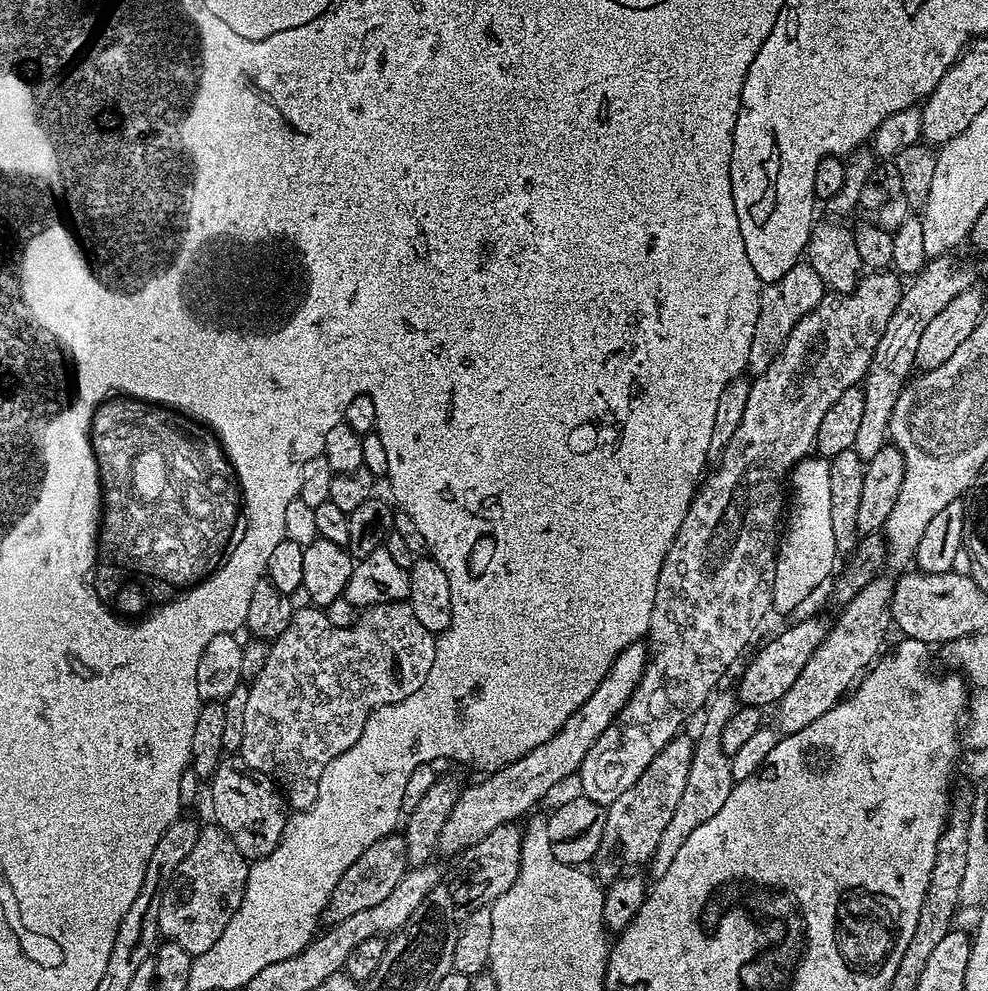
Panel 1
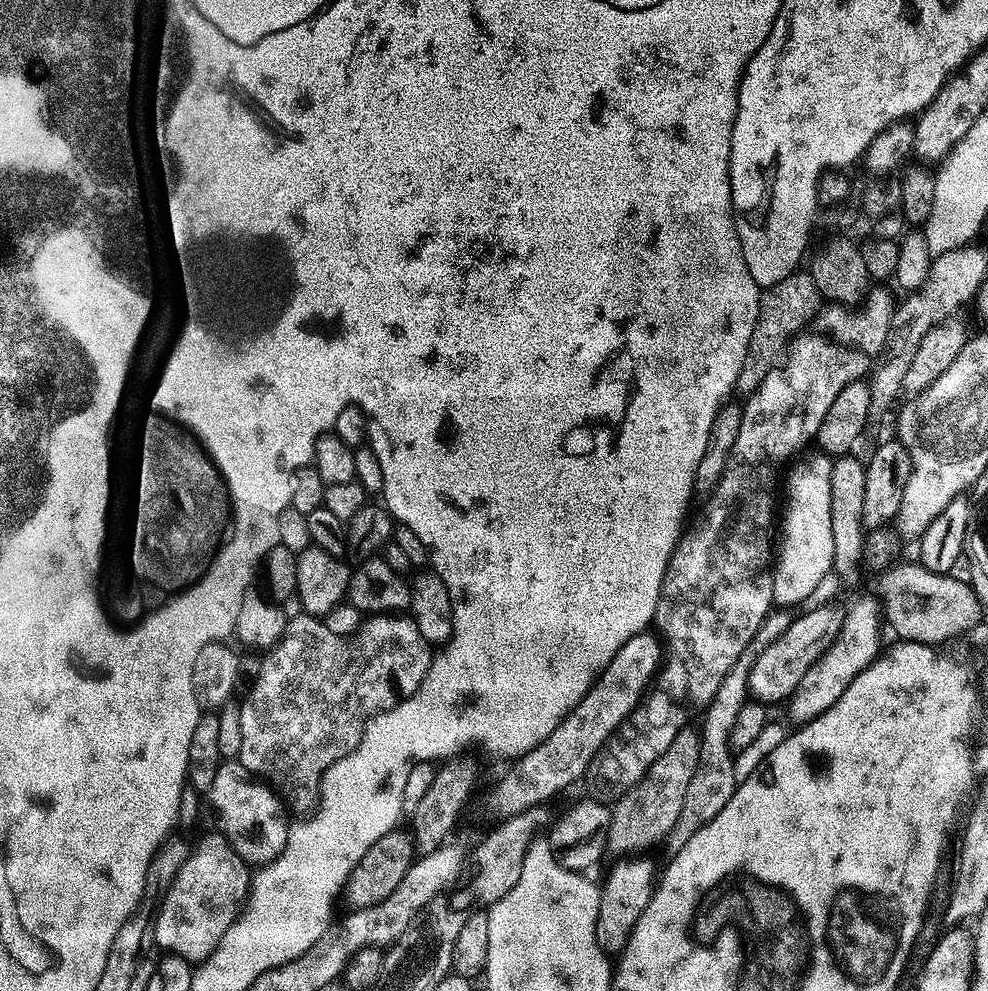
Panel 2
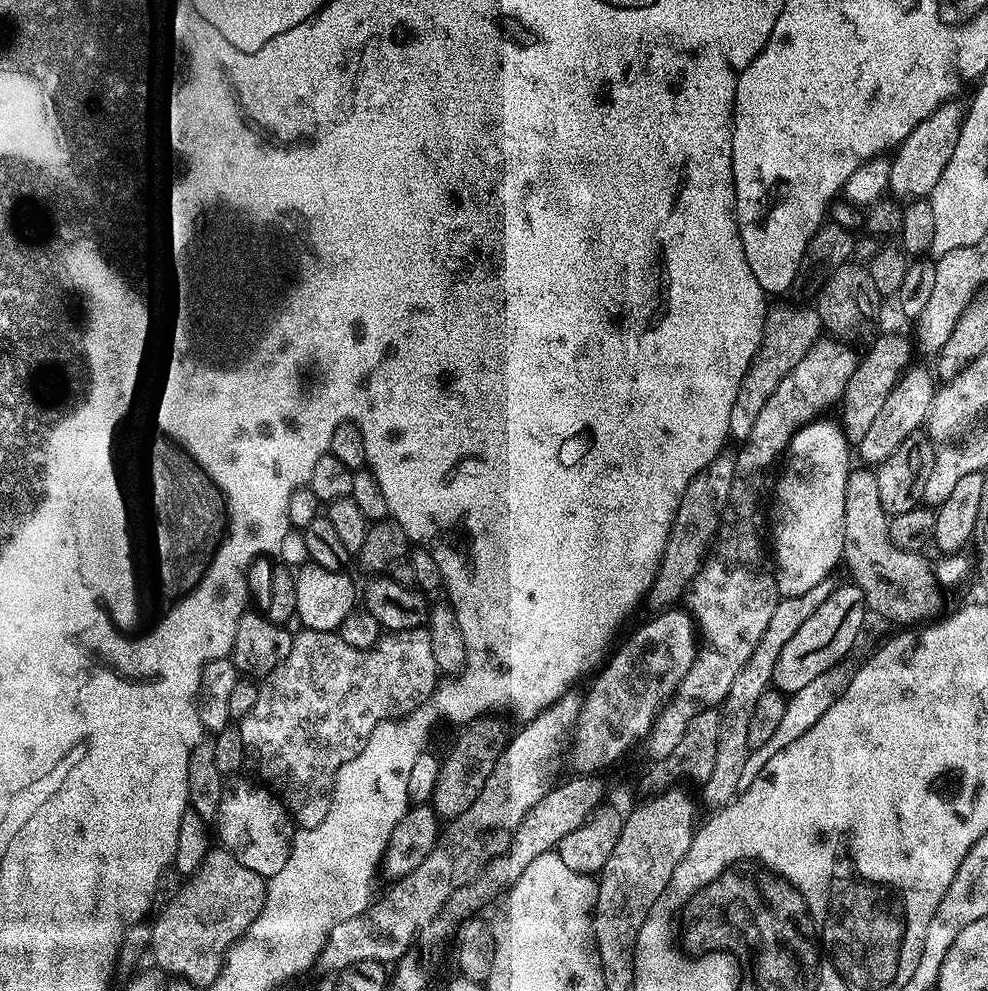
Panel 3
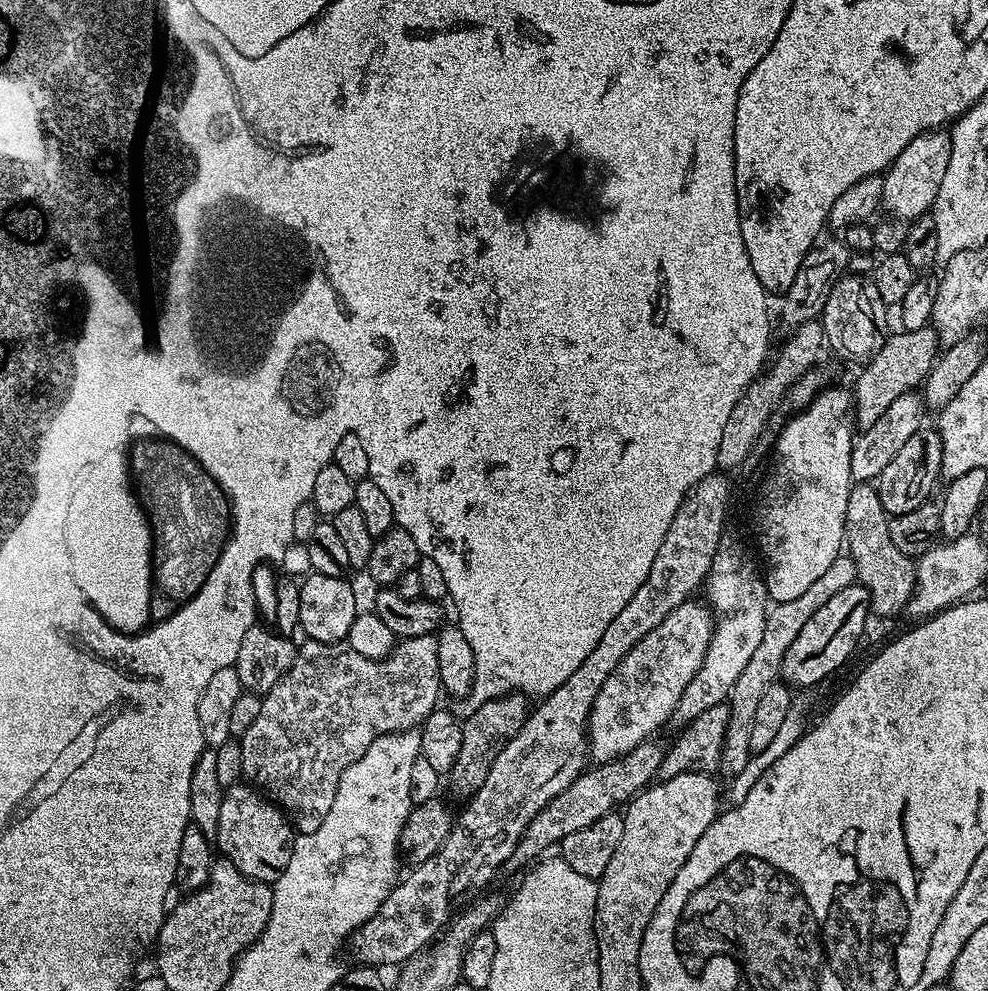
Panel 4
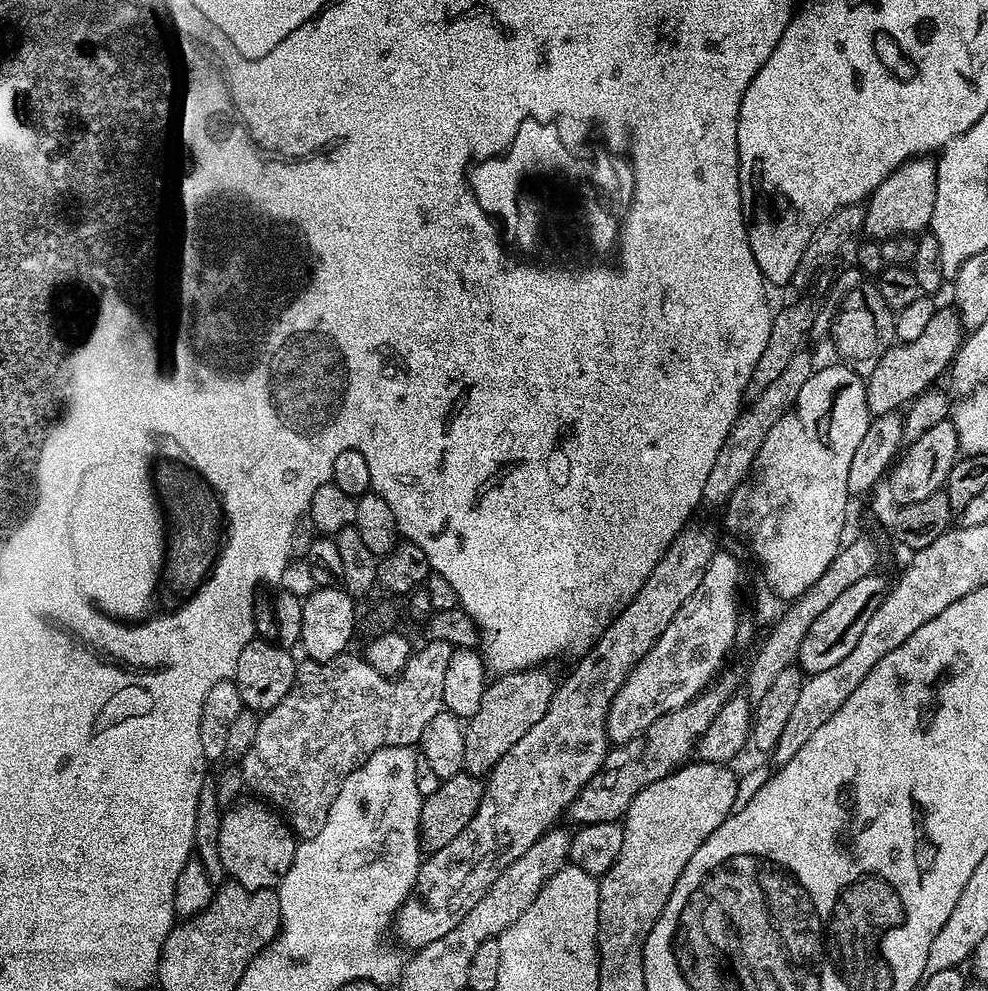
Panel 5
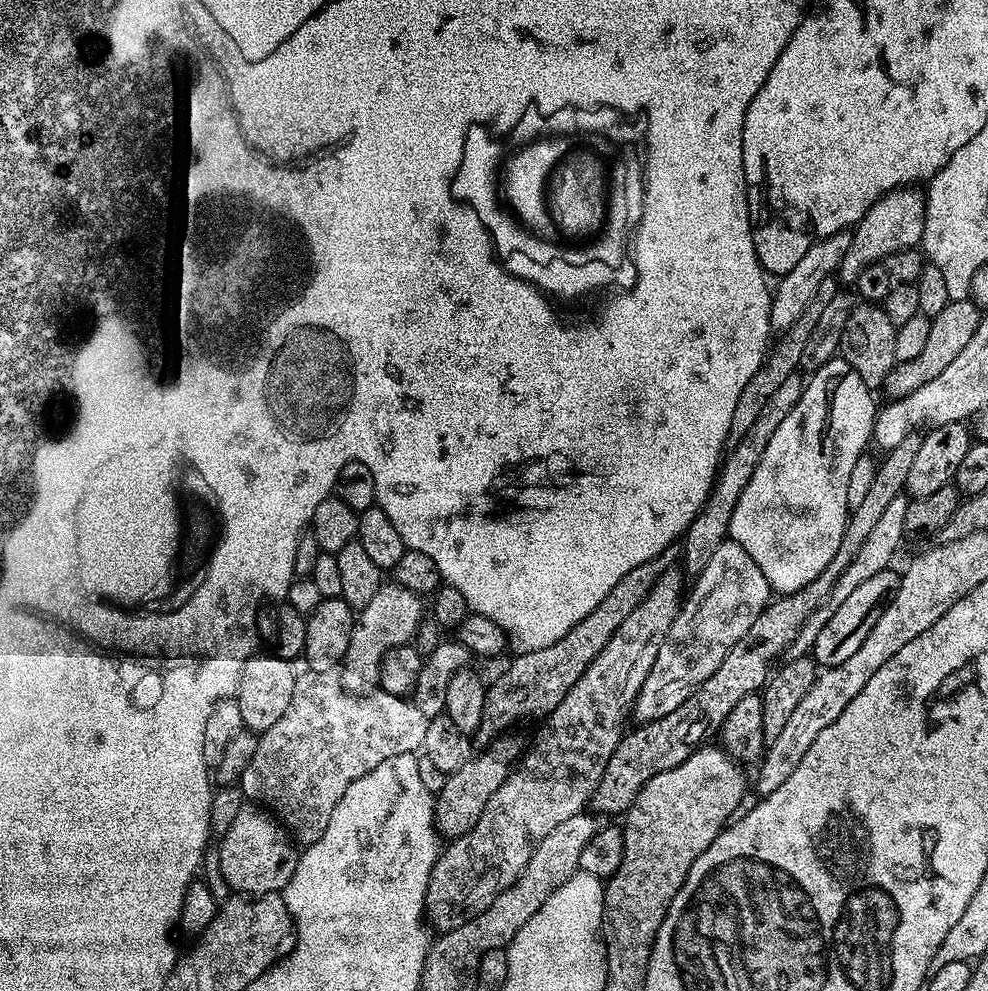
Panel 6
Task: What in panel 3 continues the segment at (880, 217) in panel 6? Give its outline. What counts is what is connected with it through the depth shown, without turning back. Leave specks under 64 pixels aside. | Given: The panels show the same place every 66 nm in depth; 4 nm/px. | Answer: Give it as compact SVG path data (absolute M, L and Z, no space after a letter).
M949 102L934 110L934 114L930 114L930 118L914 126L914 130L895 149L891 157L892 165L888 183L893 197L931 197L938 178L942 178L942 170L946 170L946 162L950 162L950 154L954 154L954 146L958 146L958 134L964 124L965 105L956 103L960 102Z

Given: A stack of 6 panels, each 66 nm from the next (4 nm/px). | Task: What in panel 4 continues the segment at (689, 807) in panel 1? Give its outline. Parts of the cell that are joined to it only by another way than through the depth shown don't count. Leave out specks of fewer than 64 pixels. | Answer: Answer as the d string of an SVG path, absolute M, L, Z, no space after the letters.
M842 554L833 562L830 570L826 570L826 574L822 574L822 578L813 582L799 598L794 598L791 602L771 605L766 618L766 630L760 632L762 642L759 646L754 646L754 654L751 656L750 662L746 662L742 674L738 674L738 682L734 682L732 687L732 695L728 704L726 738L718 769L721 777L723 777L722 775L728 776L727 778L738 776L754 755L750 750L750 729L754 726L754 713L762 699L762 694L766 691L766 686L775 684L781 679L780 667L786 658L786 650L790 650L790 646L793 644L794 638L798 638L802 626L806 626L806 622L810 622L810 618L814 618L818 609L826 606L826 602L830 602L830 598L834 598L834 594L838 594L838 590L846 590L846 586L855 583L857 583L855 563L848 554Z

